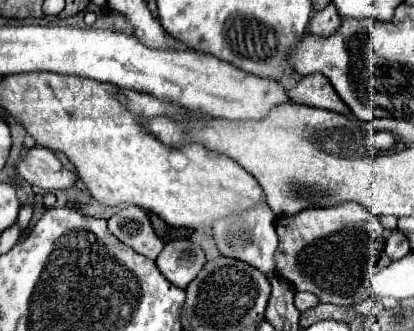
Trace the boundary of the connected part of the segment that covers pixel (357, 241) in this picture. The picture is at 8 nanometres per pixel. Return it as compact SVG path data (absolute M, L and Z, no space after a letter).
M343 202L341 206L309 208L297 216L279 216L277 236L279 236L279 246L275 250L275 266L277 272L283 278L287 278L295 290L311 292L321 302L337 304L337 306L359 304L373 296L373 292L369 290L369 278L371 278L371 270L375 268L375 252L377 252L377 260L383 254L385 228L373 214L363 210L363 206L357 206L355 202Z

